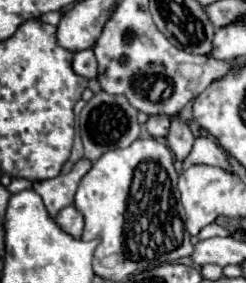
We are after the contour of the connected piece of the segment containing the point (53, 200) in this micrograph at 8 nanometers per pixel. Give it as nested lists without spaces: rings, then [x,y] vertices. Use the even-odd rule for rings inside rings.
[[[82,158],[78,160],[70,172],[66,174],[60,174],[56,178],[50,178],[50,180],[42,180],[42,182],[34,182],[34,190],[42,196],[44,200],[44,206],[46,210],[56,216],[62,208],[70,206],[74,202],[74,194],[76,194],[76,188],[78,188],[78,182],[82,180],[82,176],[90,170],[92,162]]]

